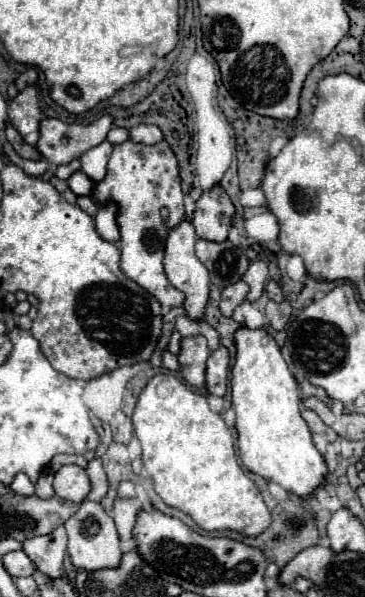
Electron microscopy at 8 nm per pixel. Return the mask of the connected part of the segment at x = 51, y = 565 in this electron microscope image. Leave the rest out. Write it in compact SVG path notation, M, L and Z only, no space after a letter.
M57 528L47 536L37 536L23 542L23 552L37 564L37 568L49 578L59 578L63 574L63 560L67 552L65 528Z

